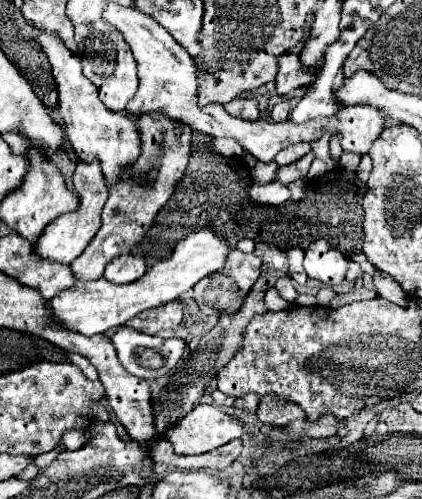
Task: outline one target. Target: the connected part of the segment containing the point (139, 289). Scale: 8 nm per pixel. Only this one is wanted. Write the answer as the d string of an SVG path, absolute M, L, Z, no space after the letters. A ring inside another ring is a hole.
M210 225L192 231L184 239L180 239L174 247L172 257L158 261L150 271L146 271L136 283L128 285L112 285L104 279L98 279L88 285L74 285L68 291L62 291L54 299L50 299L50 311L56 317L56 321L64 323L66 327L80 331L82 335L96 335L104 333L112 327L124 325L126 321L134 319L142 311L156 309L160 305L166 305L180 295L184 295L188 289L192 289L202 277L220 271L226 265L230 253L230 243L226 237L216 233Z

